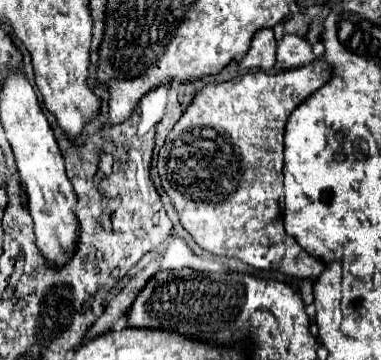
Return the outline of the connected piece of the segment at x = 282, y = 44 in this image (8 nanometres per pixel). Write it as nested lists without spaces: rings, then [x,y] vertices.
[[[286,34],[282,40],[278,40],[276,60],[282,70],[306,66],[314,60],[312,46],[308,44],[306,38],[300,38],[296,34]]]

